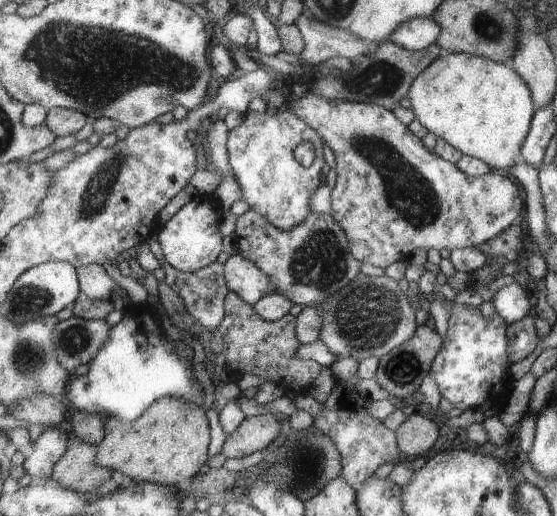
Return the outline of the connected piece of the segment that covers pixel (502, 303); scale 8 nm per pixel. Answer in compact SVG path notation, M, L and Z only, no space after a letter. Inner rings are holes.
M515 282L507 285L503 290L500 290L494 298L493 303L498 315L501 315L508 325L513 325L513 323L517 323L518 321L521 321L521 319L525 319L525 317L530 315L532 301L533 299L530 294L527 293L521 285L518 285Z

